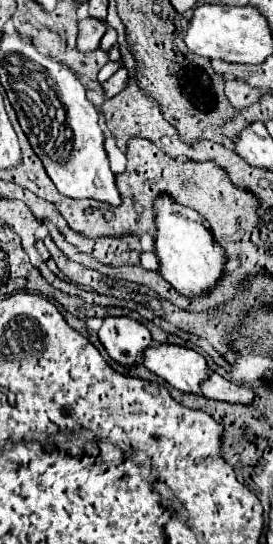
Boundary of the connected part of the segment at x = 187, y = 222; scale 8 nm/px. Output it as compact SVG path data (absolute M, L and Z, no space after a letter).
M167 193L155 197L153 215L155 215L155 253L159 257L161 277L185 295L201 295L207 287L211 287L217 281L225 263L225 253L215 243L205 217L173 201L173 197L167 197Z

